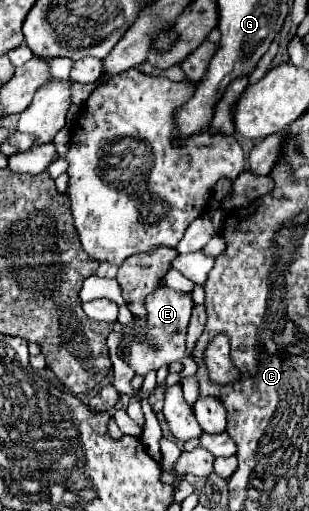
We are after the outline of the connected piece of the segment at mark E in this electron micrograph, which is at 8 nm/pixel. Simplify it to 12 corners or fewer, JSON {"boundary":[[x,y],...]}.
{"boundary":[[161,287],[147,297],[147,321],[123,355],[137,371],[181,361],[191,295]]}

